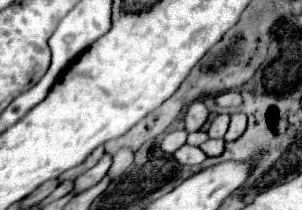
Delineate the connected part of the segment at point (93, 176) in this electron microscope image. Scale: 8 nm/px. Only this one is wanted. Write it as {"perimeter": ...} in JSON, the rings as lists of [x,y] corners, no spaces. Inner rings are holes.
{"perimeter":[[[106,152],[94,168],[86,170],[82,176],[78,176],[78,178],[76,178],[76,186],[74,186],[74,190],[82,192],[82,190],[86,190],[86,188],[90,188],[90,186],[98,184],[98,182],[106,176],[106,172],[108,172],[110,164],[112,164],[112,156]]]}

